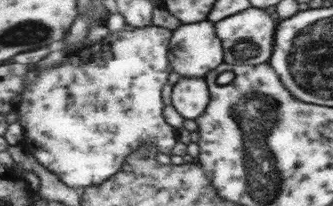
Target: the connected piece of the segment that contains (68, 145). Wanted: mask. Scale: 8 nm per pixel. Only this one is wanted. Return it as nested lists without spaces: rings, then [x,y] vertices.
[[[126,24],[120,31],[110,32],[103,40],[73,50],[62,65],[45,70],[30,65],[18,121],[25,129],[21,145],[59,180],[75,190],[85,190],[110,180],[122,171],[125,158],[139,146],[155,145],[163,154],[172,155],[177,146],[178,130],[165,122],[163,87],[174,70],[170,61],[173,31],[159,26],[137,28]]]

